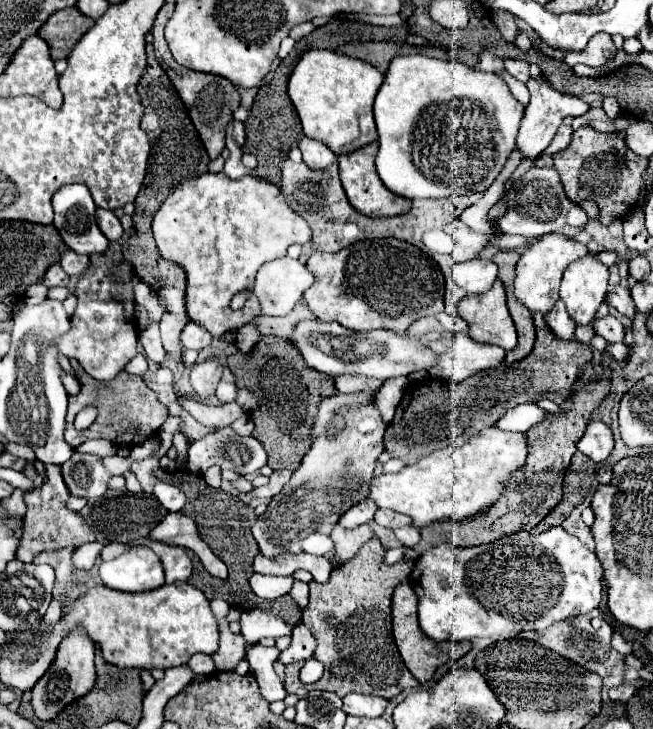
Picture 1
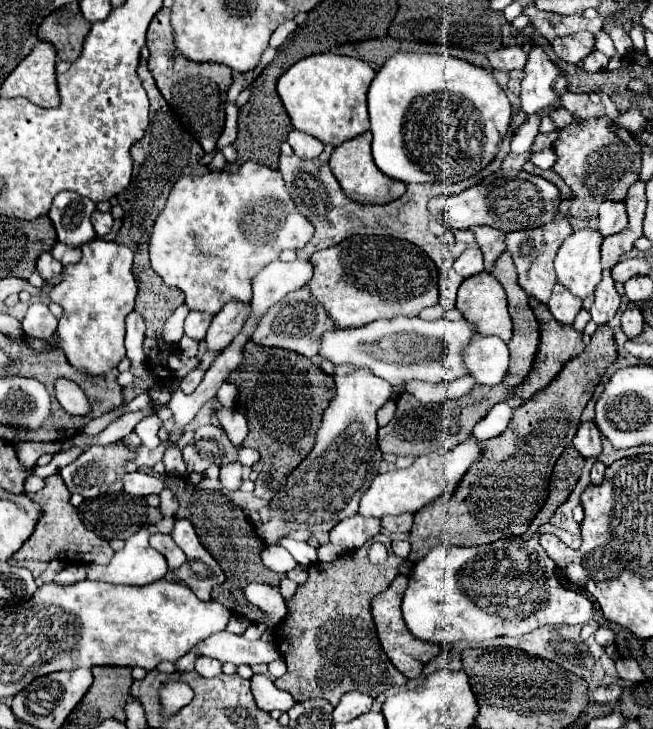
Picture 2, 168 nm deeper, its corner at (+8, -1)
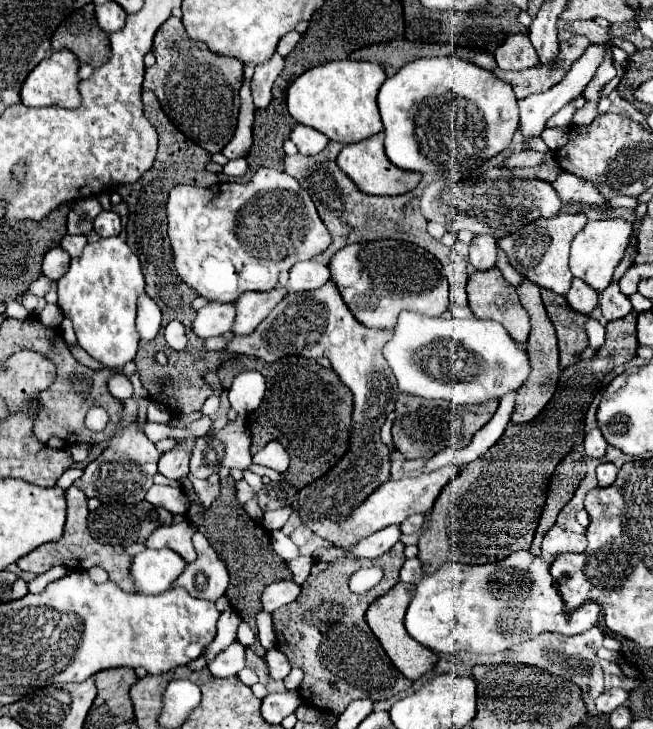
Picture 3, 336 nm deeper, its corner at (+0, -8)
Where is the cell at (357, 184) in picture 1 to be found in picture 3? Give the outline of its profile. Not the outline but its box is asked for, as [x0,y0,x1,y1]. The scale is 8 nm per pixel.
[336,132,422,196]

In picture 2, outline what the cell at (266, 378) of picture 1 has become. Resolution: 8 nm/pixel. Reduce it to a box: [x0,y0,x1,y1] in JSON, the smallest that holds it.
[228,341,334,475]

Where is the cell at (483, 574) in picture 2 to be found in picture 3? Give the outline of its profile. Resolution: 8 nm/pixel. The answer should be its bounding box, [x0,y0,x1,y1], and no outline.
[406,526,600,654]

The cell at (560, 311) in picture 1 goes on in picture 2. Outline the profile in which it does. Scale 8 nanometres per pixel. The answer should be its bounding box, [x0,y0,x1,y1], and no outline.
[548,283,582,325]

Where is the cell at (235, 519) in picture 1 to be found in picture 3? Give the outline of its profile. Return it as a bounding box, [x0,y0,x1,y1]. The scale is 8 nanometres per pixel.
[180,476,292,628]

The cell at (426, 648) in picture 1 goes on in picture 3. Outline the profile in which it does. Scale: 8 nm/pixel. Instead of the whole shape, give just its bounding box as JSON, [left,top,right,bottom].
[366,582,438,682]

